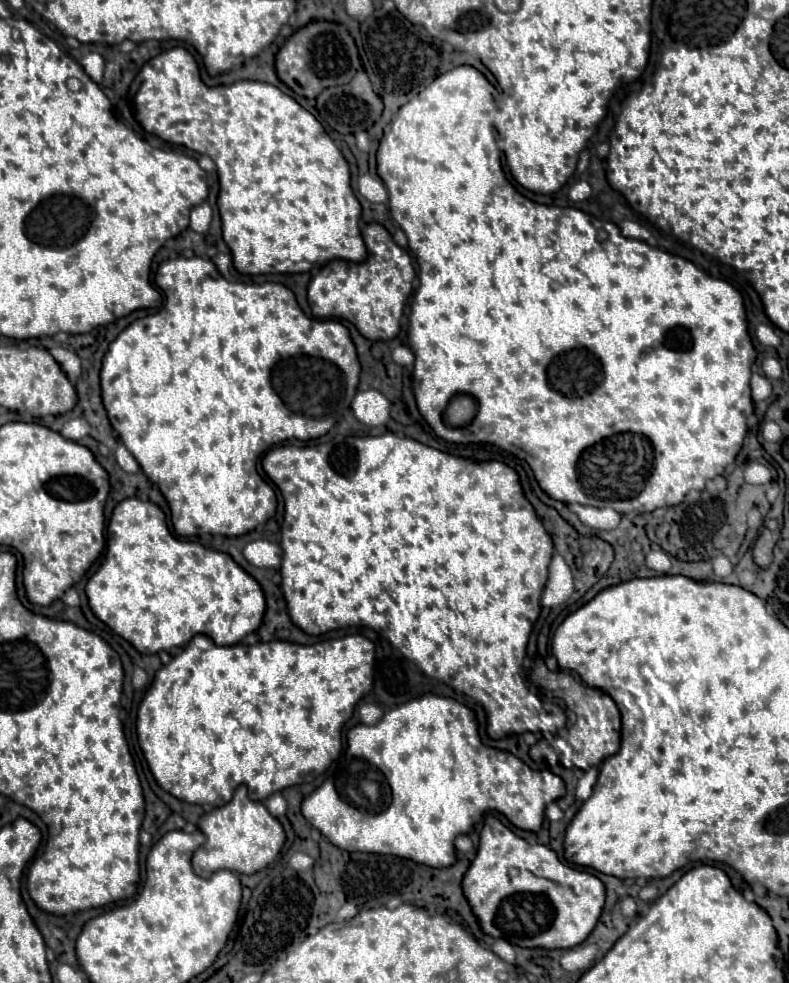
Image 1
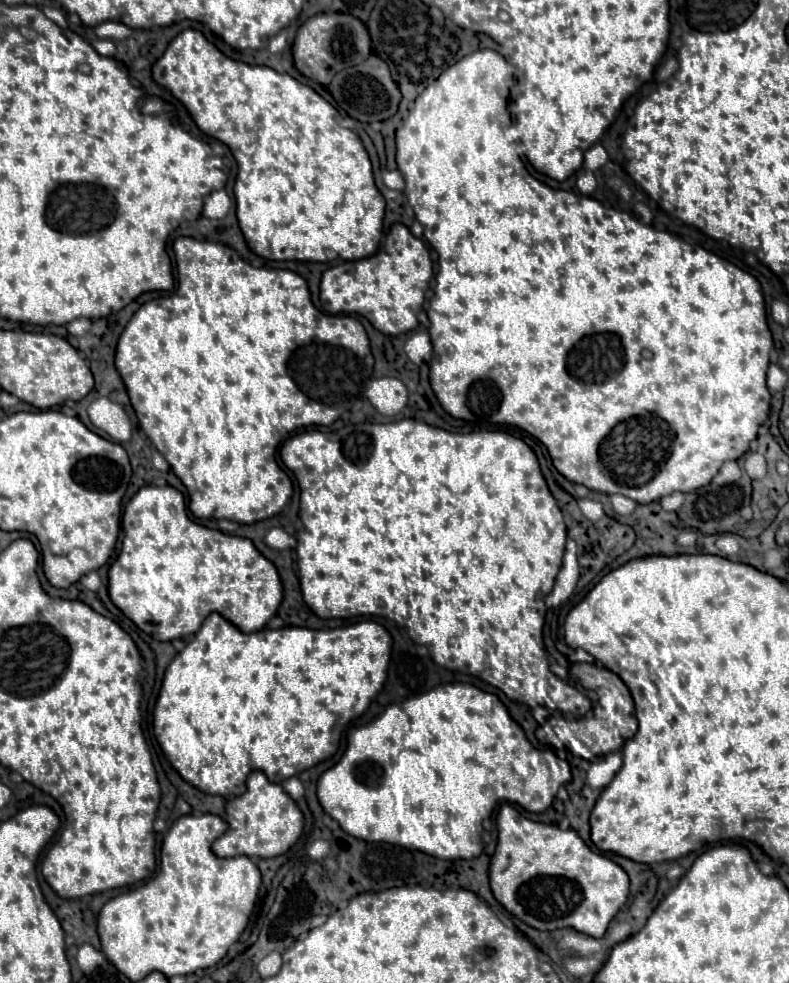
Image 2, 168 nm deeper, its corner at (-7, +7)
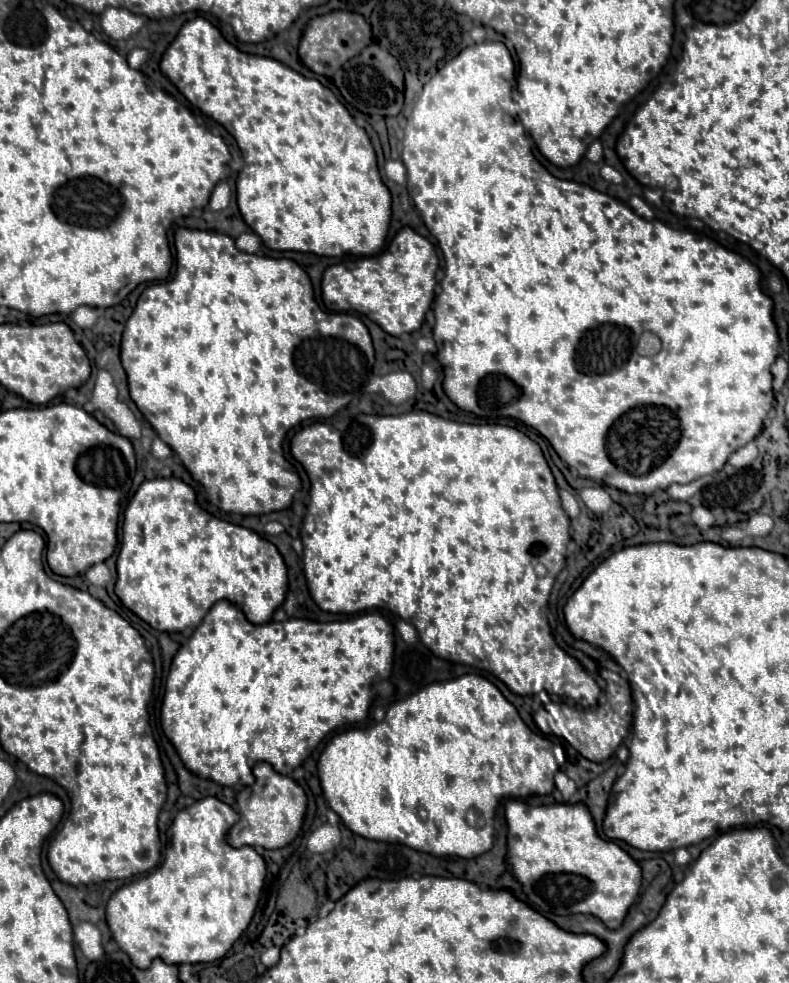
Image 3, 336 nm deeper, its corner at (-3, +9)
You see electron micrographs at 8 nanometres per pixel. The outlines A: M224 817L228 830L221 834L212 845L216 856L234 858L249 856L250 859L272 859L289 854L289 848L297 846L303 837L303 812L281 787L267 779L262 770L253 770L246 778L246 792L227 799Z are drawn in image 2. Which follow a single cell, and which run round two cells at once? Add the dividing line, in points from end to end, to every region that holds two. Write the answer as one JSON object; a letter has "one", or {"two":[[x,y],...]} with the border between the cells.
{"A":"one"}

